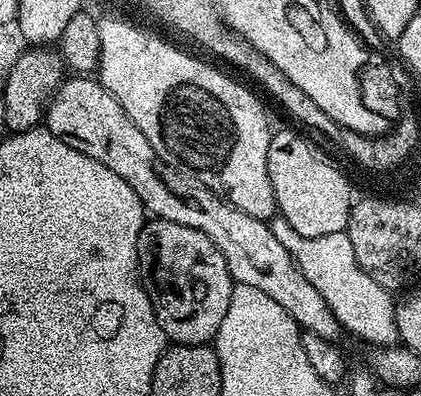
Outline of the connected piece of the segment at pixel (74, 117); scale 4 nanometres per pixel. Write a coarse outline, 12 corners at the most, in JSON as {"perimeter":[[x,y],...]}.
{"perimeter":[[66,79],[43,112],[150,217],[207,234],[234,285],[298,328],[341,323],[266,221],[163,163],[100,79]]}

